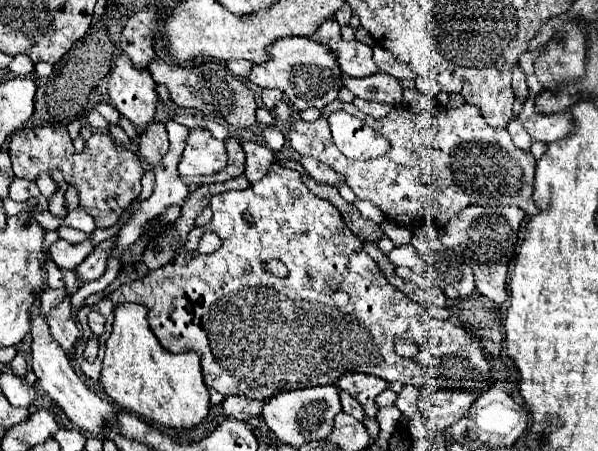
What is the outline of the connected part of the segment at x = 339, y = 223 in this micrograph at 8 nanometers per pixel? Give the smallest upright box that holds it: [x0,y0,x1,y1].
[75,163,493,401]

